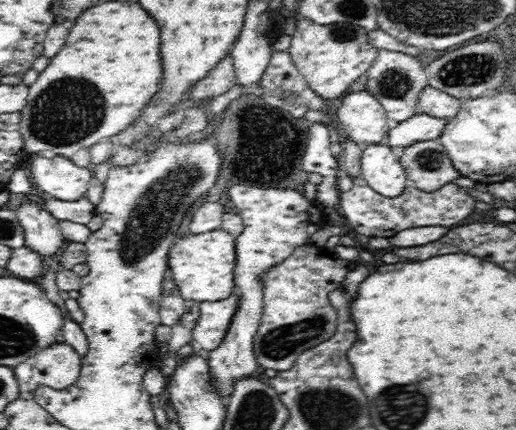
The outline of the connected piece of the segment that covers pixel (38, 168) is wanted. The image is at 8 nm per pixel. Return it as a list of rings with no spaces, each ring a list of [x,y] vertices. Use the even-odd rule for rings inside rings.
[[[62,155],[55,158],[34,156],[28,166],[35,187],[62,201],[75,202],[83,199],[94,181],[87,168],[78,168]]]

